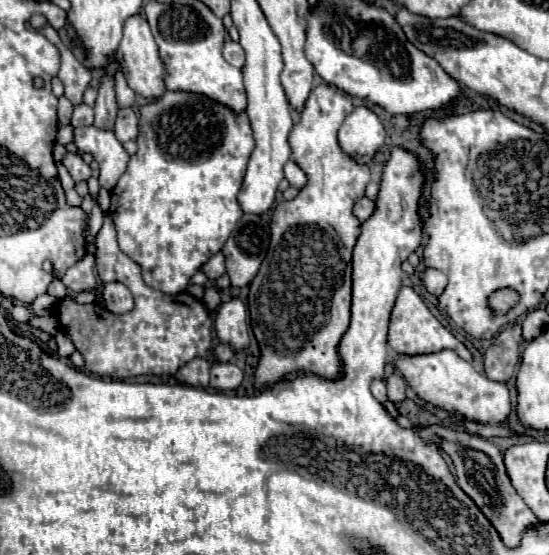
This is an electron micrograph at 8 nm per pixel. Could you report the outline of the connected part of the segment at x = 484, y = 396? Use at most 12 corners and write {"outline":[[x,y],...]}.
{"outline":[[452,350],[396,356],[426,402],[468,420],[502,424],[506,384]]}

